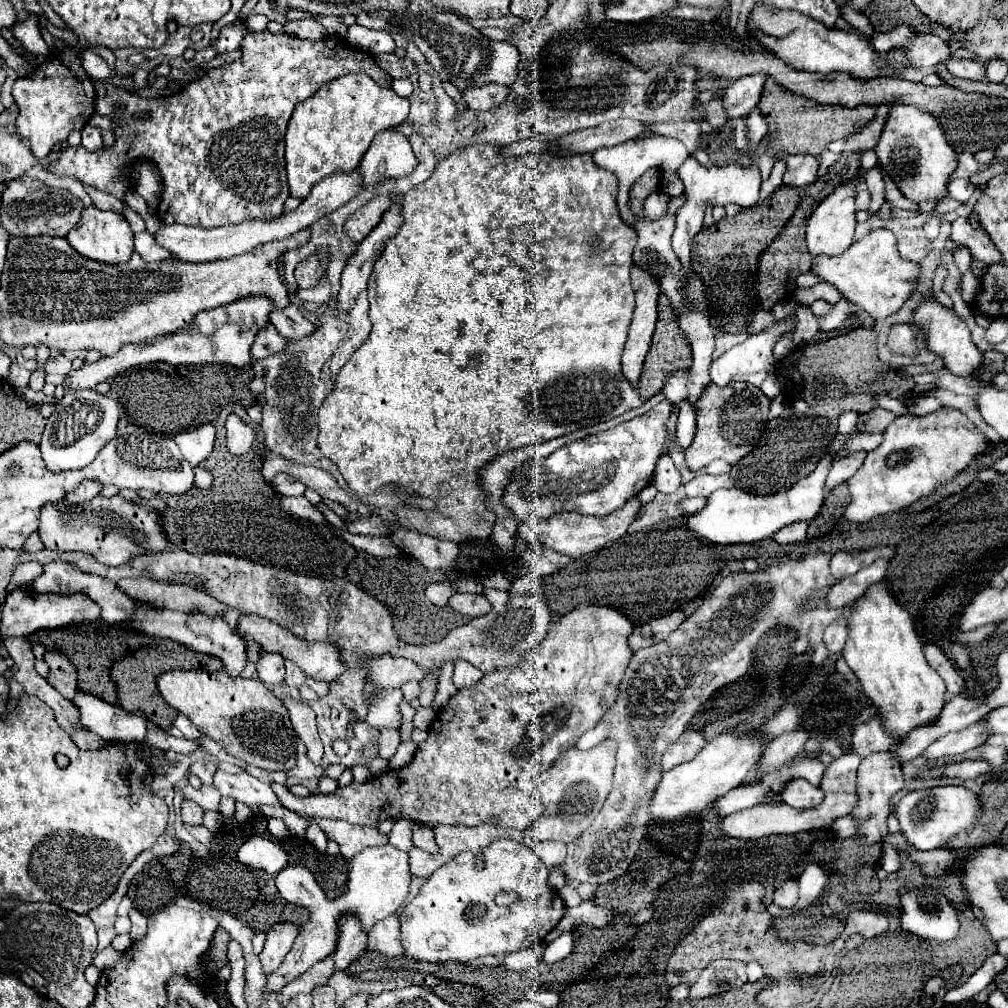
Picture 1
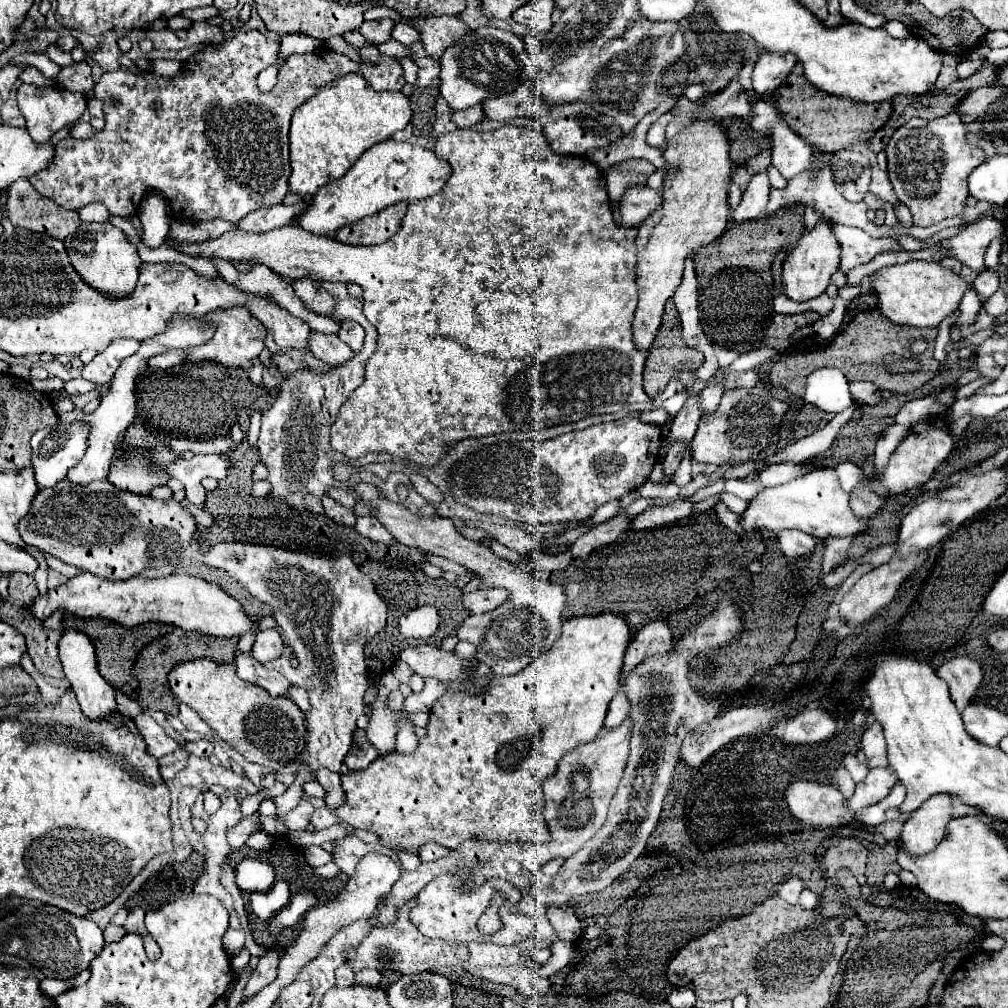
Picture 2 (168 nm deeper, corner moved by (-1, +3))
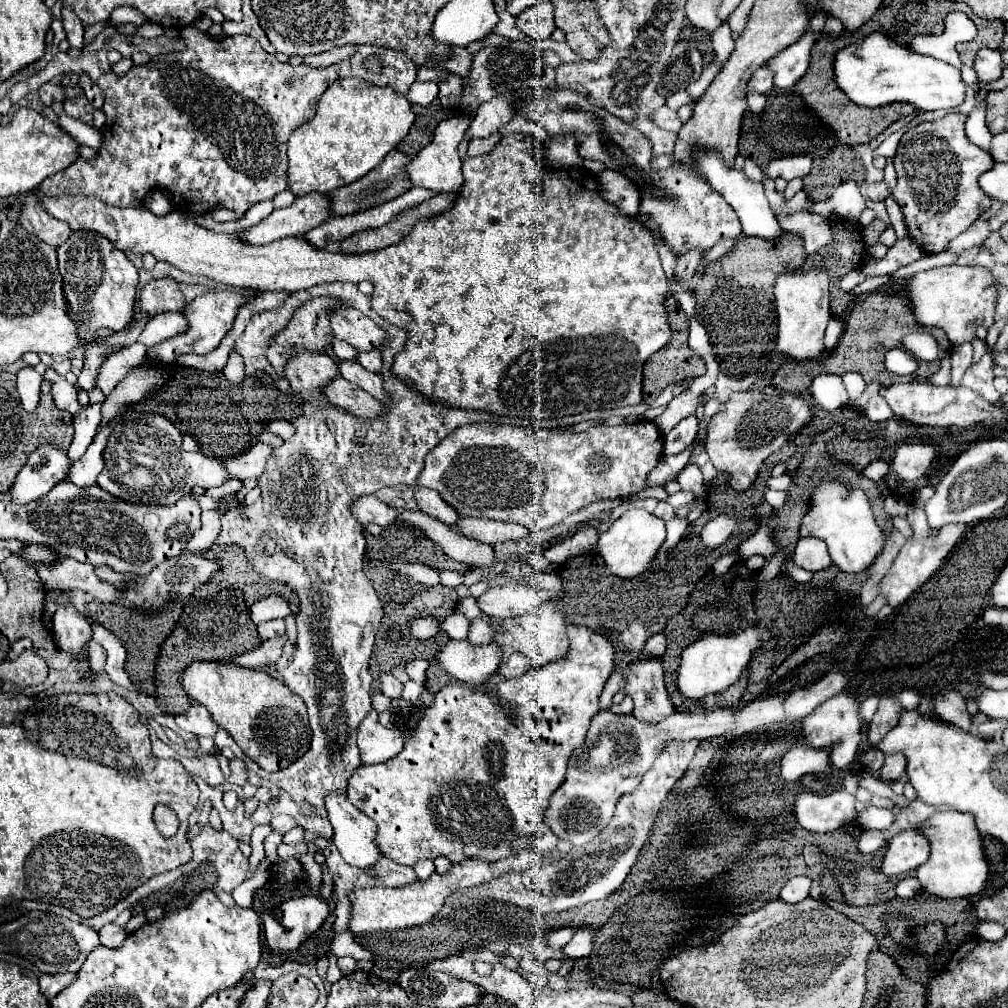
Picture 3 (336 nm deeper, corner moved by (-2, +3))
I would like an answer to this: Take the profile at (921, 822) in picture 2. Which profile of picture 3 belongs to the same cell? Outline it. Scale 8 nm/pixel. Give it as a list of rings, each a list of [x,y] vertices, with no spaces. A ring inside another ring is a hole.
[[[915,828],[903,830],[895,834],[883,854],[883,874],[887,876],[899,876],[899,874],[909,874],[917,866],[925,864],[929,858],[929,842],[925,836],[921,836]]]

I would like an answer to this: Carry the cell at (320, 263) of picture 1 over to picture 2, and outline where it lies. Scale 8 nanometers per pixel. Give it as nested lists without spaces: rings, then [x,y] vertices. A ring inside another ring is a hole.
[[[312,278],[296,280],[292,282],[292,288],[298,294],[298,298],[316,314],[328,314],[334,308],[334,300],[318,280],[312,280]]]

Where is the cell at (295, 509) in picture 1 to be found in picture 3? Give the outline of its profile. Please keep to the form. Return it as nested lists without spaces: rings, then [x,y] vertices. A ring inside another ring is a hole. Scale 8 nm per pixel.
[[[363,496],[363,498],[357,498],[351,506],[353,510],[353,516],[361,522],[361,524],[369,524],[369,522],[375,522],[379,524],[381,528],[389,526],[395,522],[397,518],[397,510],[387,506],[385,502],[377,500],[375,496]]]

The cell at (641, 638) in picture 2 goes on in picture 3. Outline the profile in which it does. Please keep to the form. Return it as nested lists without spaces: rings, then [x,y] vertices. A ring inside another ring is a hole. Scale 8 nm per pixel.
[[[641,658],[641,660],[633,662],[631,666],[627,666],[625,670],[613,672],[613,674],[609,676],[609,680],[605,682],[605,690],[601,690],[599,708],[601,708],[601,710],[609,710],[611,698],[613,698],[619,690],[625,690],[627,696],[633,698],[633,702],[635,702],[633,716],[639,716],[639,720],[643,720],[643,722],[655,724],[655,722],[661,722],[663,718],[667,718],[667,716],[671,716],[671,714],[677,712],[675,706],[671,704],[669,696],[667,696],[665,684],[663,684],[663,666],[661,666],[661,658]]]

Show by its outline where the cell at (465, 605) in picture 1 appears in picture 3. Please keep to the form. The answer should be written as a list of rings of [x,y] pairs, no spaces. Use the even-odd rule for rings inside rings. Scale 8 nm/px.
[[[495,586],[489,588],[483,596],[477,598],[477,604],[483,614],[503,620],[503,618],[515,618],[527,614],[531,608],[537,608],[537,604],[555,602],[561,596],[557,592],[545,592],[541,588],[531,586]]]

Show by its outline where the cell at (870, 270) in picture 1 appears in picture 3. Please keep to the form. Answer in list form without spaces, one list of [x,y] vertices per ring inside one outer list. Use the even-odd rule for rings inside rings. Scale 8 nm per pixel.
[[[941,266],[919,272],[907,282],[907,296],[913,314],[921,326],[937,326],[945,330],[953,346],[961,346],[975,338],[979,326],[993,326],[997,304],[997,278],[983,266]]]

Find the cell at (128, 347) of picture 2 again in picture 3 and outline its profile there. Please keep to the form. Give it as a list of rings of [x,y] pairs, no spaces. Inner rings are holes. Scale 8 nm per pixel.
[[[161,312],[149,320],[143,334],[139,336],[139,342],[143,342],[147,348],[151,348],[151,346],[157,346],[169,338],[175,338],[187,330],[189,330],[189,322],[185,320],[183,312]]]

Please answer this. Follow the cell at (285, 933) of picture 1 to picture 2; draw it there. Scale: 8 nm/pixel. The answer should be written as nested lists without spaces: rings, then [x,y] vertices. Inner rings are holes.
[[[278,948],[266,950],[266,954],[260,958],[256,970],[252,972],[252,976],[250,976],[250,980],[244,988],[244,998],[250,998],[252,994],[260,992],[264,986],[268,986],[276,978],[278,960],[280,960],[280,950]]]

